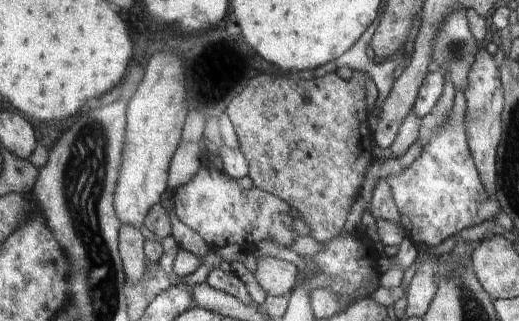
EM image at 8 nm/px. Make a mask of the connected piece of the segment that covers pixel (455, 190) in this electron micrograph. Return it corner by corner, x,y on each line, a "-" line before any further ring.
454,90
453,106
434,136
421,149
421,154
399,174
385,177
406,236
417,246
436,247
450,235
478,223
492,221
501,212
480,183
465,140
465,99

